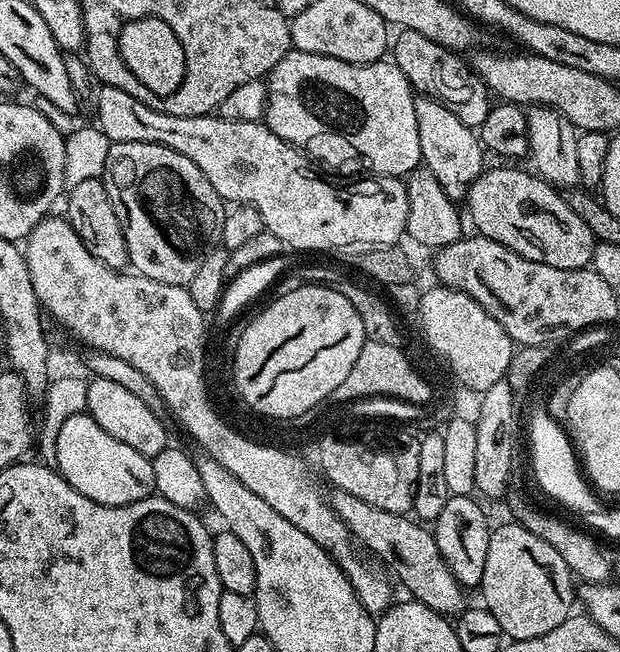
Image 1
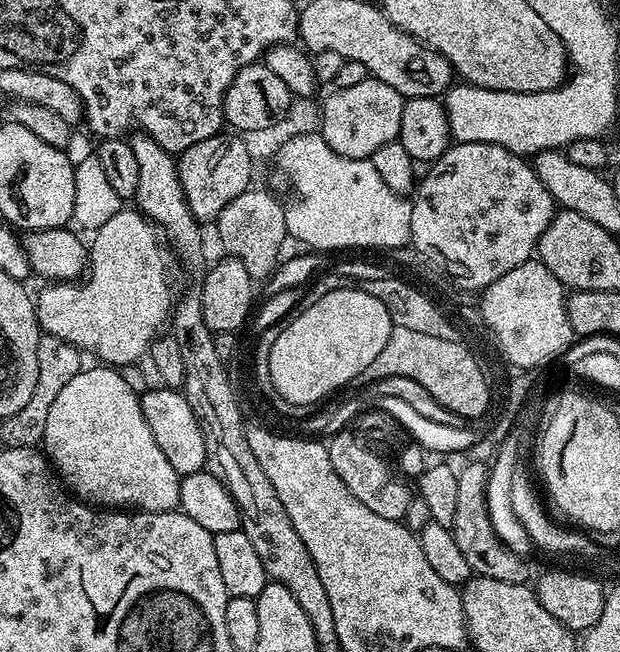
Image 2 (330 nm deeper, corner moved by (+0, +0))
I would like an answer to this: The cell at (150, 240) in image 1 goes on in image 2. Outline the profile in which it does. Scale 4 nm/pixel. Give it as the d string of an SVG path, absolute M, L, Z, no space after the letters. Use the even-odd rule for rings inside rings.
M221 134L206 138L206 142L198 142L178 156L184 197L192 213L201 222L215 221L220 211L253 183L252 152L244 141L247 139L236 134L228 135L232 136Z

